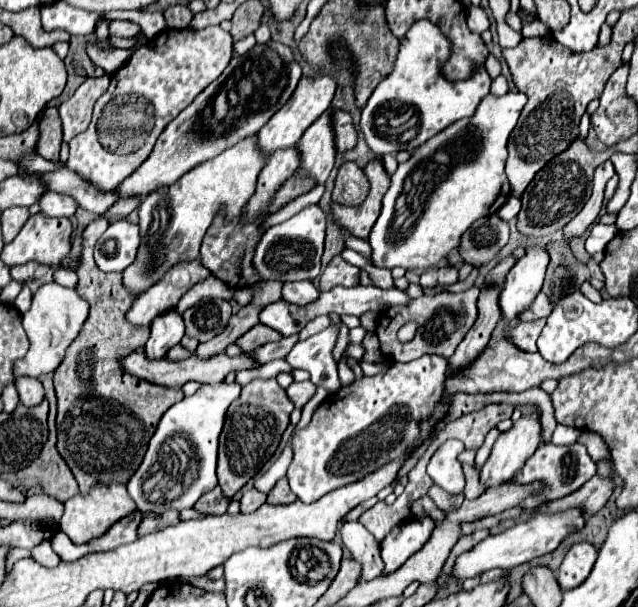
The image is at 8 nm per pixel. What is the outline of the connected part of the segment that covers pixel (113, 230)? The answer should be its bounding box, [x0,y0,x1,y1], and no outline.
[94,220,140,272]

